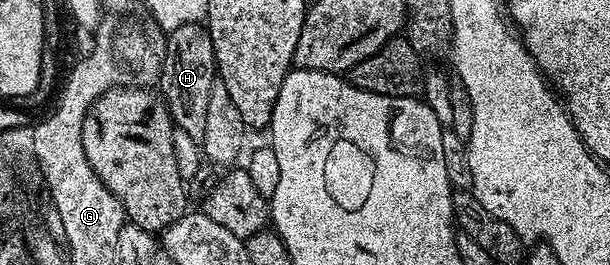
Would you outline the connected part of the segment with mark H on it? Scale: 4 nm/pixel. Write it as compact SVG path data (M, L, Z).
M192 22L171 30L166 40L165 57L161 60L159 90L170 116L173 117L174 127L187 132L187 135L196 140L201 140L204 136L207 100L210 99L212 84L216 78L217 61L208 25Z

